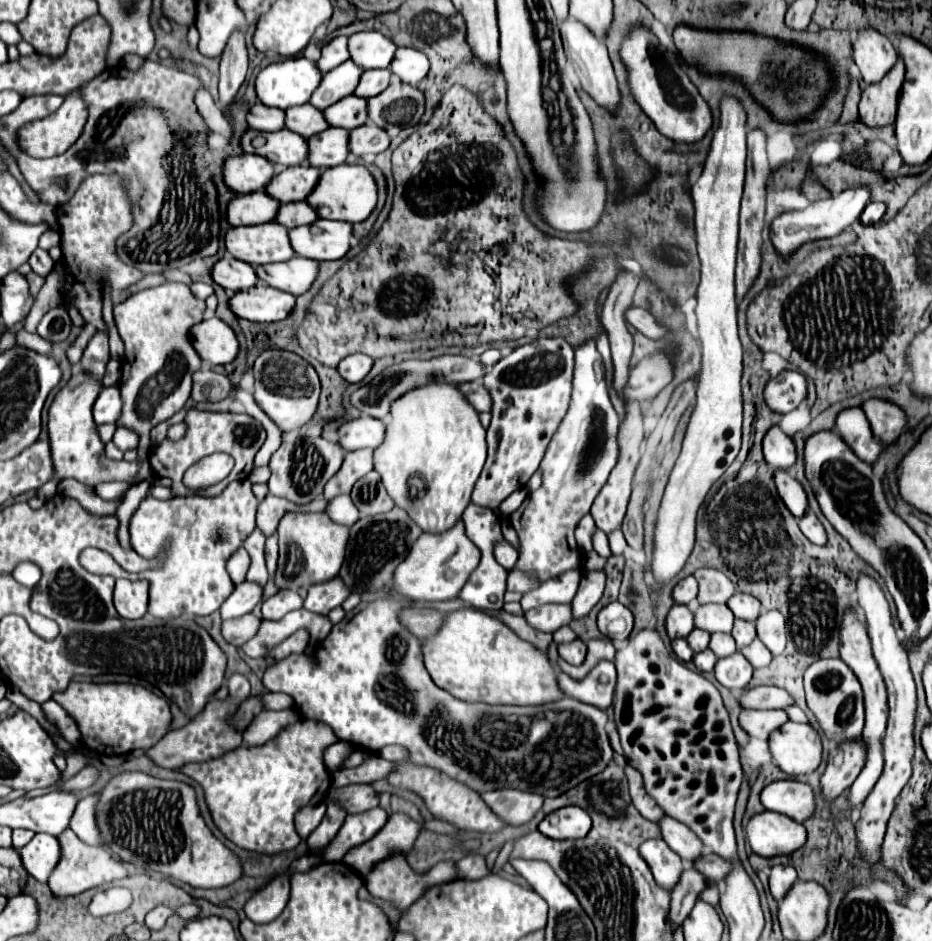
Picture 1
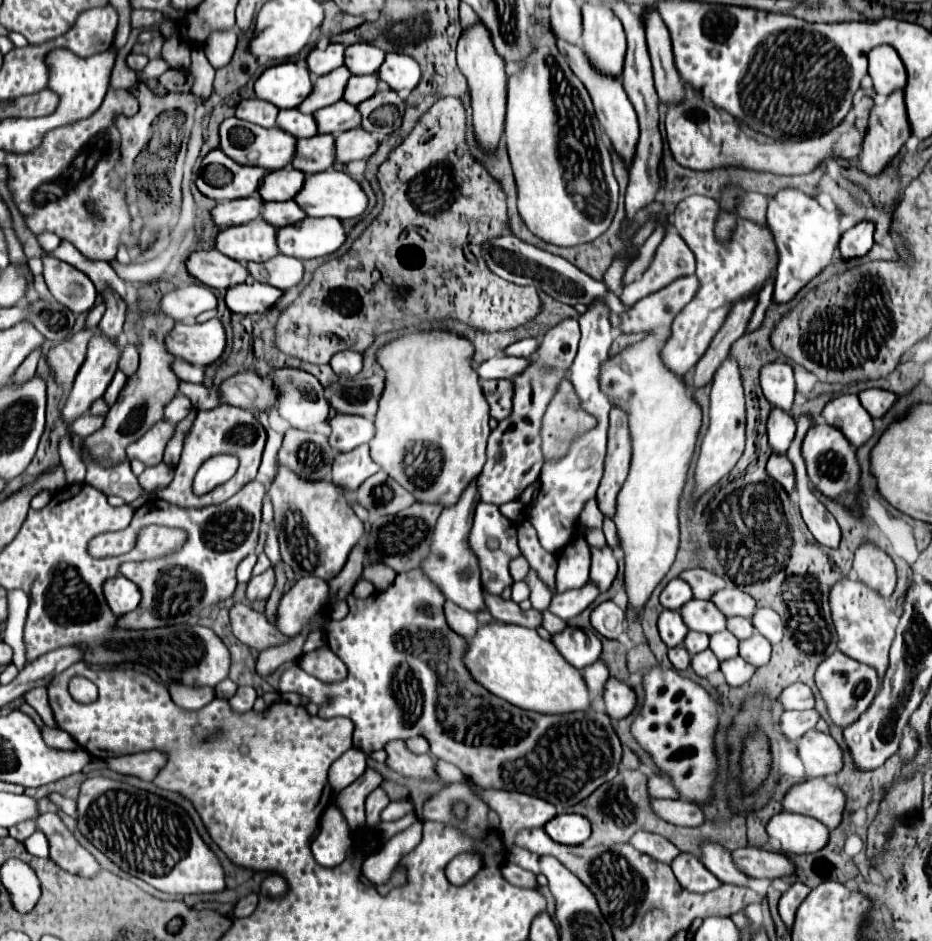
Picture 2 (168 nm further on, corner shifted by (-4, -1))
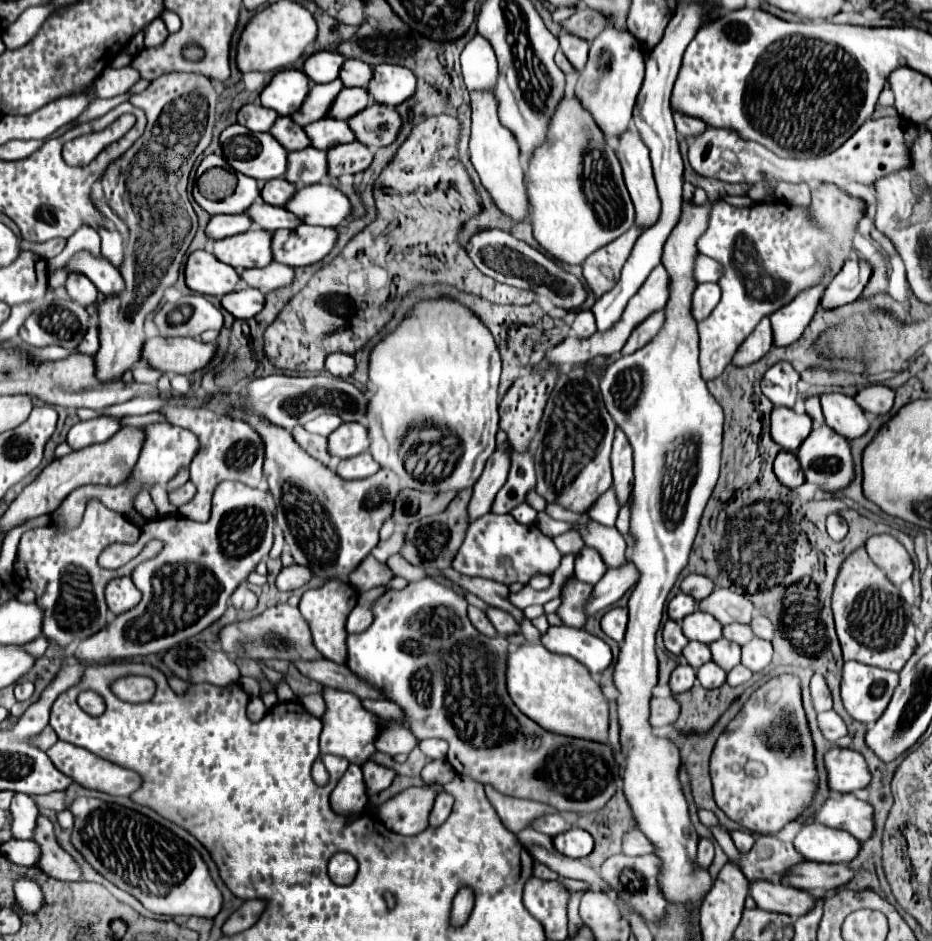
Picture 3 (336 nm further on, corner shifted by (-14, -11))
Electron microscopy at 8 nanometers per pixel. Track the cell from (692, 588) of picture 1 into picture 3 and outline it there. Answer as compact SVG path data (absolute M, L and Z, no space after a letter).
M678 593L670 603L668 603L668 615L670 615L670 619L674 619L674 621L682 621L686 615L690 615L692 611L696 611L698 609L698 603L690 597L690 595L686 595L686 593Z

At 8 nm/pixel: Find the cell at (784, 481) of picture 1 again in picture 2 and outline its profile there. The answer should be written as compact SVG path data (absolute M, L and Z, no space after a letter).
M772 455L768 459L766 471L768 471L768 475L772 479L776 479L786 489L786 493L794 491L794 485L796 485L796 481L794 481L794 469L792 469L792 463L784 455Z

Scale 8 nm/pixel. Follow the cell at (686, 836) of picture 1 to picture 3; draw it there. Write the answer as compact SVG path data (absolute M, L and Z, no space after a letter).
M768 881L750 883L750 897L756 901L760 909L786 913L790 917L806 915L806 911L810 911L810 907L814 907L814 903L818 901L814 895L802 889Z

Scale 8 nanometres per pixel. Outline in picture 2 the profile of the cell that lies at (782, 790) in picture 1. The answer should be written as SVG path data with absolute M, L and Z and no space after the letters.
M808 779L788 789L782 799L782 809L814 817L828 829L834 829L842 819L844 793L822 779Z

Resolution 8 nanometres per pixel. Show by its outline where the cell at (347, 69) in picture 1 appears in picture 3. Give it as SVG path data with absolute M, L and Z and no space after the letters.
M336 79L332 83L312 83L310 85L310 97L306 97L306 103L302 103L300 111L296 111L294 115L290 115L290 119L294 119L294 123L298 123L300 127L324 119L328 115L328 109L334 101L334 97L338 95L338 91L342 89L342 81Z

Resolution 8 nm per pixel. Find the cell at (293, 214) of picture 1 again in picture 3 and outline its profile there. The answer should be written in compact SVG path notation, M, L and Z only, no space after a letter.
M260 197L248 207L246 213L250 215L250 219L254 219L254 225L258 225L258 227L262 227L266 231L294 229L294 227L298 227L302 223L296 215L292 215L284 207L274 207L274 205L262 203Z

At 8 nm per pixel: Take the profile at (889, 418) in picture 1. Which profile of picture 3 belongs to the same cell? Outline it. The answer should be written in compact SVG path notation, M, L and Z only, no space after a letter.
M868 385L860 389L854 397L854 401L872 415L882 415L892 409L894 403L894 391L886 385Z

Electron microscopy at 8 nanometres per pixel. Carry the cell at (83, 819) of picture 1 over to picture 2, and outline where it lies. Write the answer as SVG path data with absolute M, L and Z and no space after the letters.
M52 793L50 799L52 799L66 815L70 815L70 817L76 819L76 801L74 801L74 799L64 799L64 797L58 795L58 793Z

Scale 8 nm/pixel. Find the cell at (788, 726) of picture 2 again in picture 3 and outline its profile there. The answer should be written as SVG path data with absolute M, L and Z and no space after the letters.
M824 711L820 713L820 729L824 733L824 737L828 741L836 741L844 735L848 735L848 729L846 729L846 723L842 721L842 717L838 717L838 713L834 711Z

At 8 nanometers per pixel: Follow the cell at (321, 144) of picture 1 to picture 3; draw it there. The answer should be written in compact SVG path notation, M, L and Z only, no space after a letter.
M314 147L290 153L290 167L286 169L284 179L290 179L294 185L312 185L326 175L326 151Z

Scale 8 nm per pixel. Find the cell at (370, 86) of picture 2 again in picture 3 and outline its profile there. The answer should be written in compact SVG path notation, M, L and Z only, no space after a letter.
M342 89L338 99L334 99L334 107L330 107L332 119L350 119L358 111L362 111L370 103L370 95L366 89Z

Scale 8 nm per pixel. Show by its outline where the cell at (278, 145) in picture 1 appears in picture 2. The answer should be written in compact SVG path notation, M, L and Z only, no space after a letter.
M230 117L220 125L220 149L234 159L240 165L258 165L264 167L269 173L278 169L284 169L286 165L292 163L292 157L296 155L296 137L292 137L290 133L282 131L280 127L274 129L264 129L260 125L248 123L248 121L240 121L238 117Z

